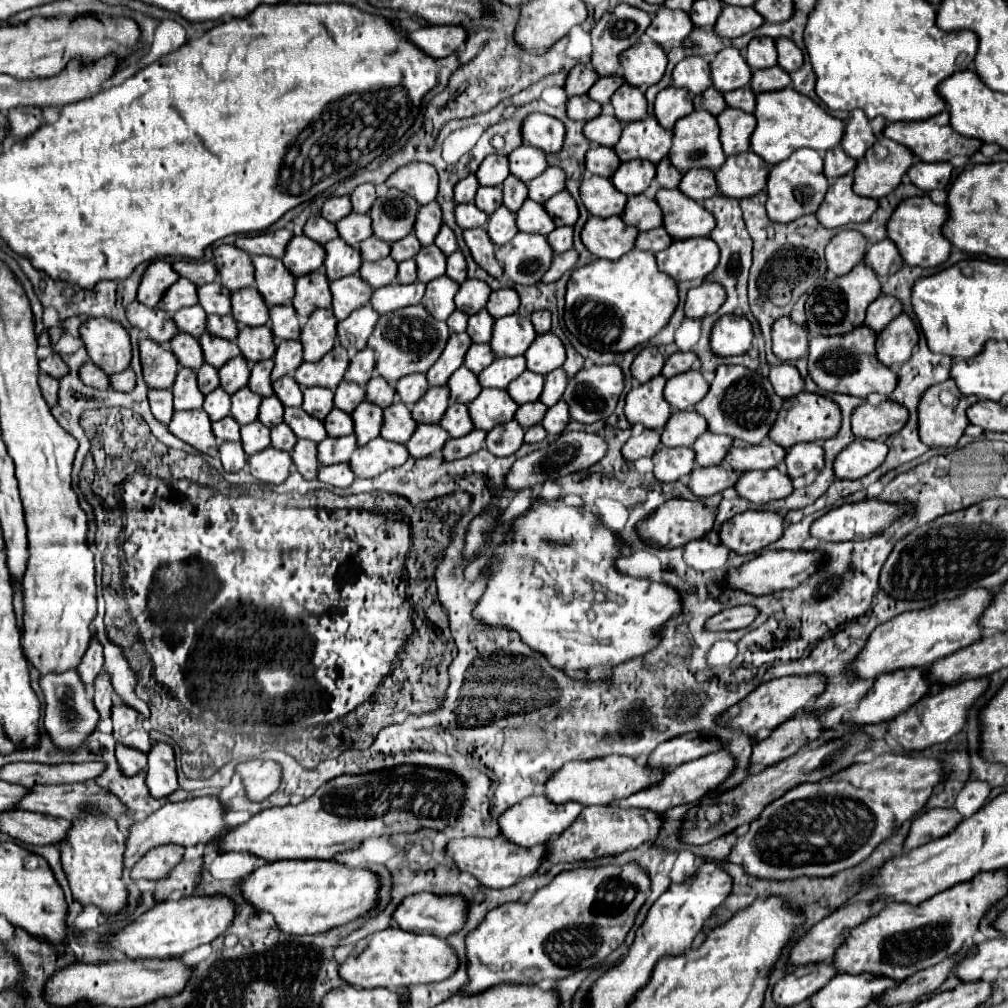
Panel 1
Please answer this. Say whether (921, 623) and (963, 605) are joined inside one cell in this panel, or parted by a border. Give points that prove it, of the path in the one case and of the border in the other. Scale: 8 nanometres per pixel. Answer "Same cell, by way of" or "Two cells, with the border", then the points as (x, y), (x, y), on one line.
Same cell, by way of (923, 621)

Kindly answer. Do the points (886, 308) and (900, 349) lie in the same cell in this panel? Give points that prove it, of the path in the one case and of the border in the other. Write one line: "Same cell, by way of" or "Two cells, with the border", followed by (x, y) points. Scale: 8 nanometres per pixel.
Two cells, with the border (877, 332), (884, 330), (886, 326), (889, 326), (889, 323), (892, 322), (893, 319), (896, 319), (903, 312)

